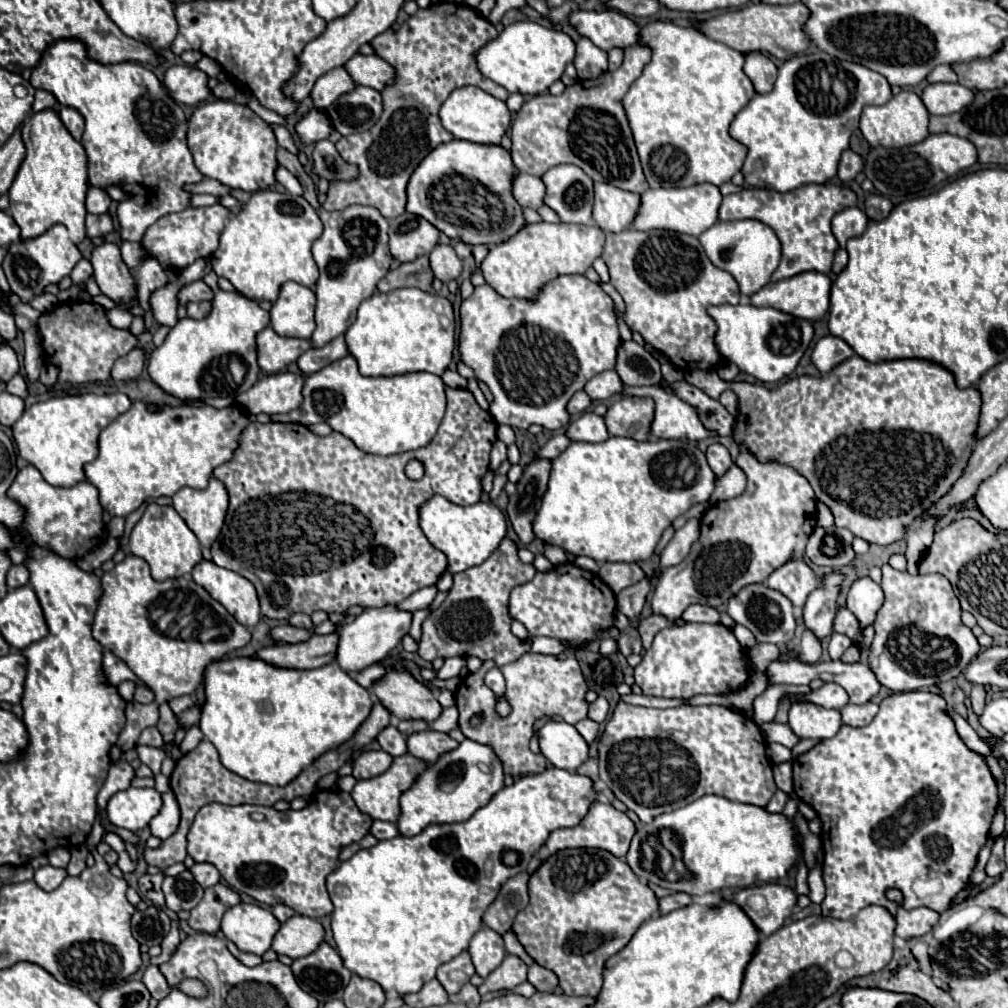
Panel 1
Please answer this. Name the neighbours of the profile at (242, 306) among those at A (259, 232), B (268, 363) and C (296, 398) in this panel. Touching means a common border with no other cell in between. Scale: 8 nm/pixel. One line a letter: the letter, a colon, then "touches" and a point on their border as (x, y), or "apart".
A: touches (246, 296)
B: touches (257, 351)
C: touches (248, 388)

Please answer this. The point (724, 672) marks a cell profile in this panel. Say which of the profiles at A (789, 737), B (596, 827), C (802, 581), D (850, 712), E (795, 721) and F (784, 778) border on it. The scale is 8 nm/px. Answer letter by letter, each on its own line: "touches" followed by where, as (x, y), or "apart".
A: apart
B: apart
C: apart
D: apart
E: apart
F: apart

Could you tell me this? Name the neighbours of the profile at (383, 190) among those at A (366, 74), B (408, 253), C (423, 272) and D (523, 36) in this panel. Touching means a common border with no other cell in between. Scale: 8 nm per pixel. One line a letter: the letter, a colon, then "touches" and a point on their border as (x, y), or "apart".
A: touches (393, 66)
B: touches (396, 217)
C: apart
D: touches (480, 70)

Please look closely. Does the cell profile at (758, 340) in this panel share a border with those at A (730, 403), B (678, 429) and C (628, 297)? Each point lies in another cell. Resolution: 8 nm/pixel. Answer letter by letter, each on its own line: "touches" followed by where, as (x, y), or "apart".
A: apart
B: apart
C: touches (716, 323)

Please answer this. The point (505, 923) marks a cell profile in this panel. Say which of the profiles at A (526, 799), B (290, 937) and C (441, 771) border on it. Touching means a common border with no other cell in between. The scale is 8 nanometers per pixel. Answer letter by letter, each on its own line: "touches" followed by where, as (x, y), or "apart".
A: touches (498, 893)
B: apart
C: apart

